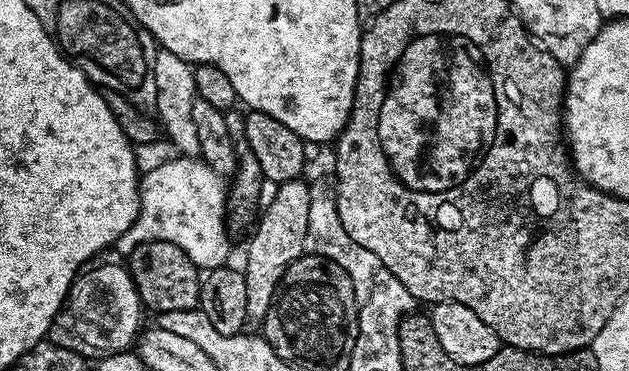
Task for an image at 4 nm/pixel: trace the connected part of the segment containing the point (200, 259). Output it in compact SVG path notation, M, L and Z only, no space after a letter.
M175 156L169 162L160 162L153 170L143 171L140 178L140 214L134 220L134 224L130 227L124 235L120 237L118 246L121 251L129 252L135 249L136 246L142 245L143 242L150 241L168 241L170 244L176 244L178 248L182 248L186 256L190 256L190 260L193 264L199 268L203 268L205 271L215 270L217 266L223 266L229 261L228 258L228 230L224 227L224 214L226 218L226 211L230 206L230 194L226 189L225 179L221 178L219 174L215 174L212 169L203 162L203 160L197 160L192 156Z

